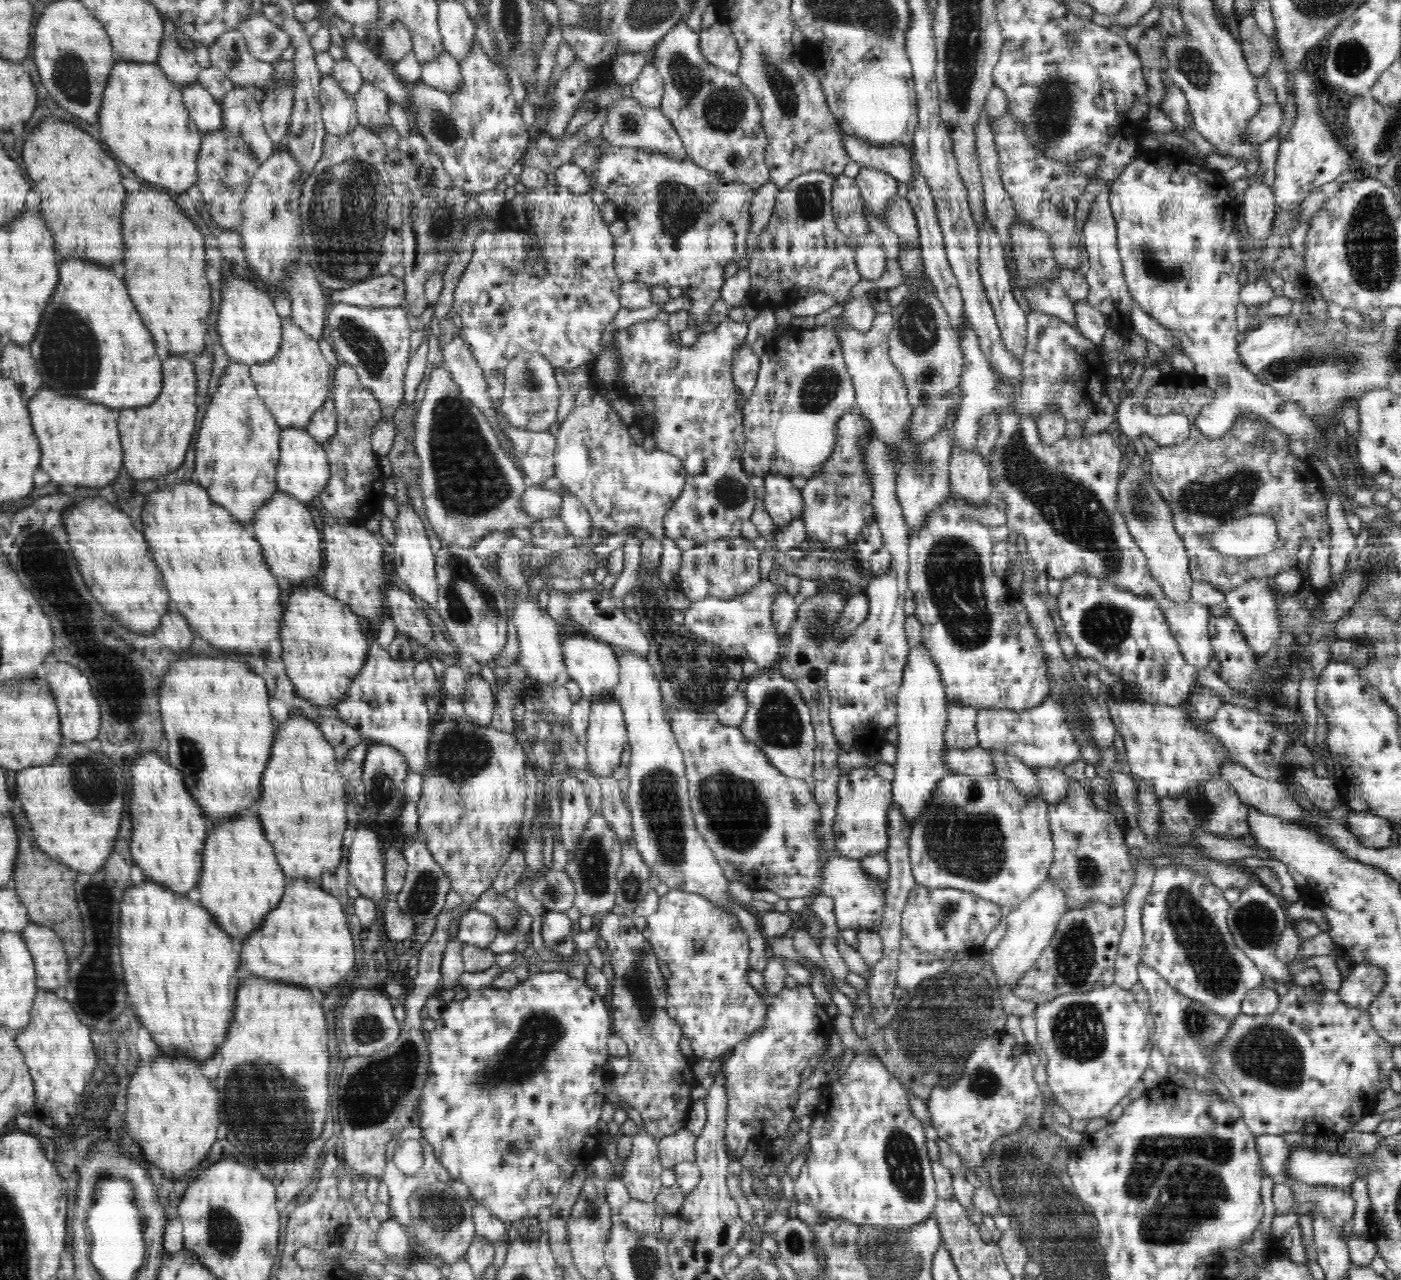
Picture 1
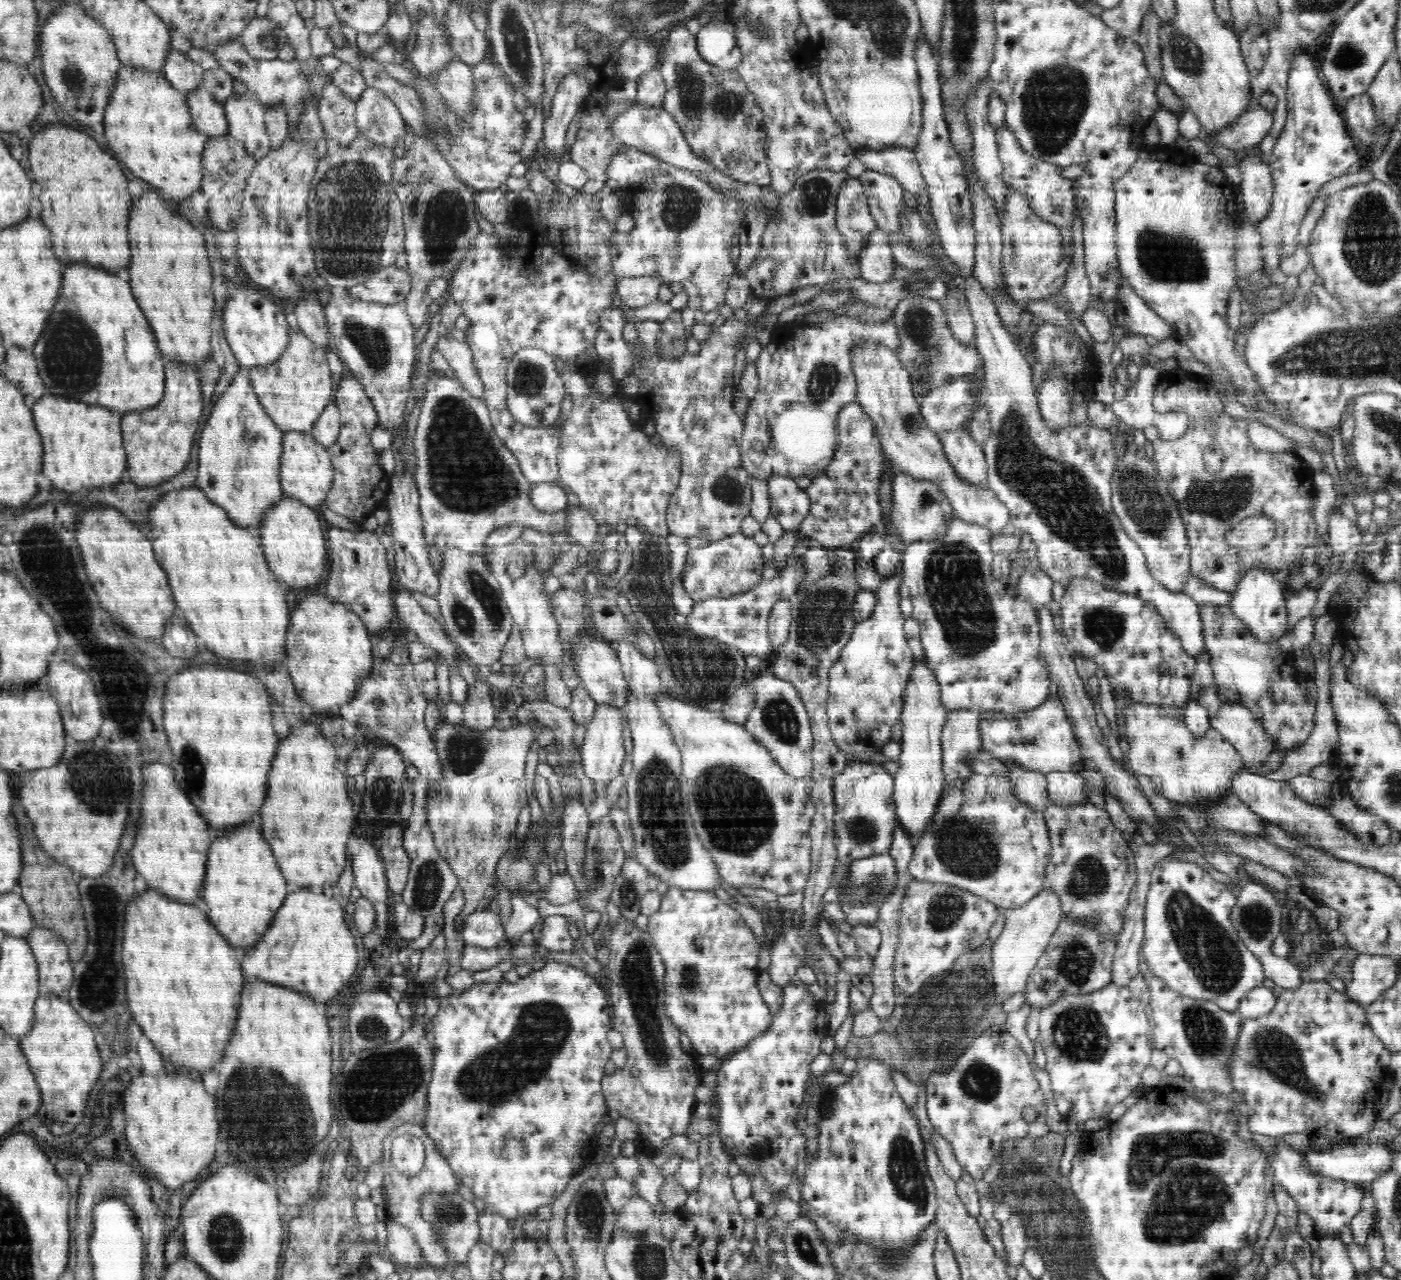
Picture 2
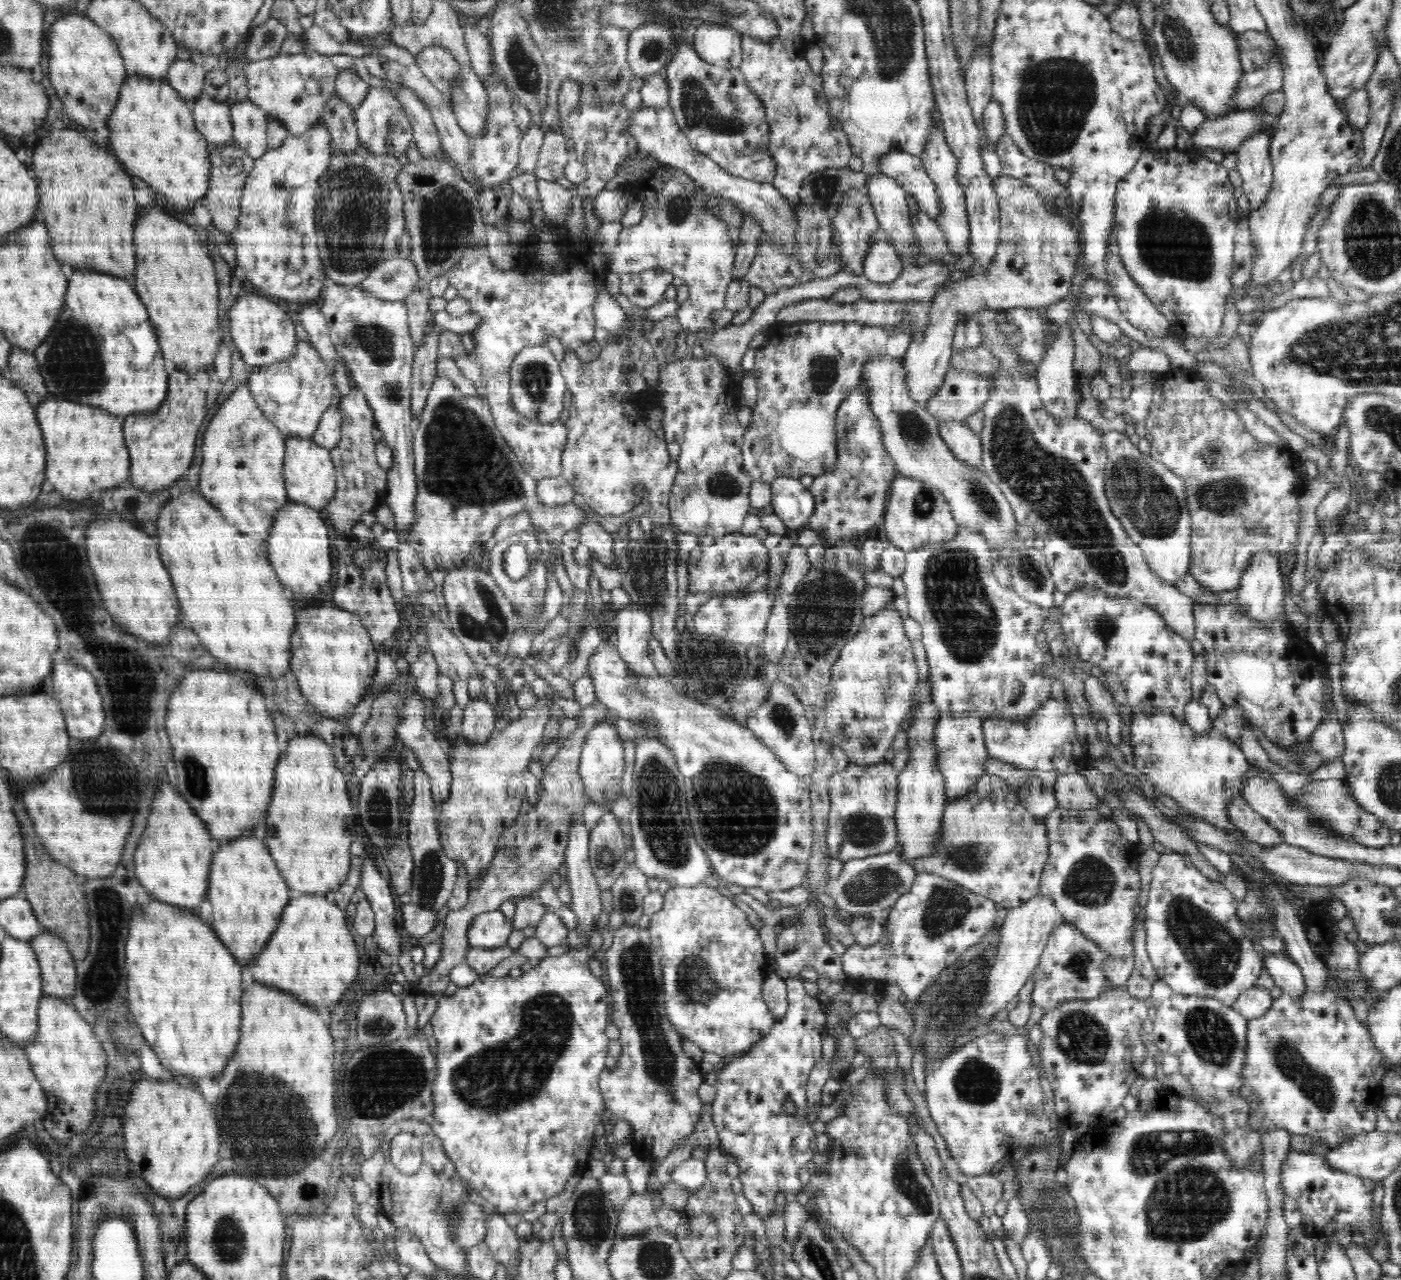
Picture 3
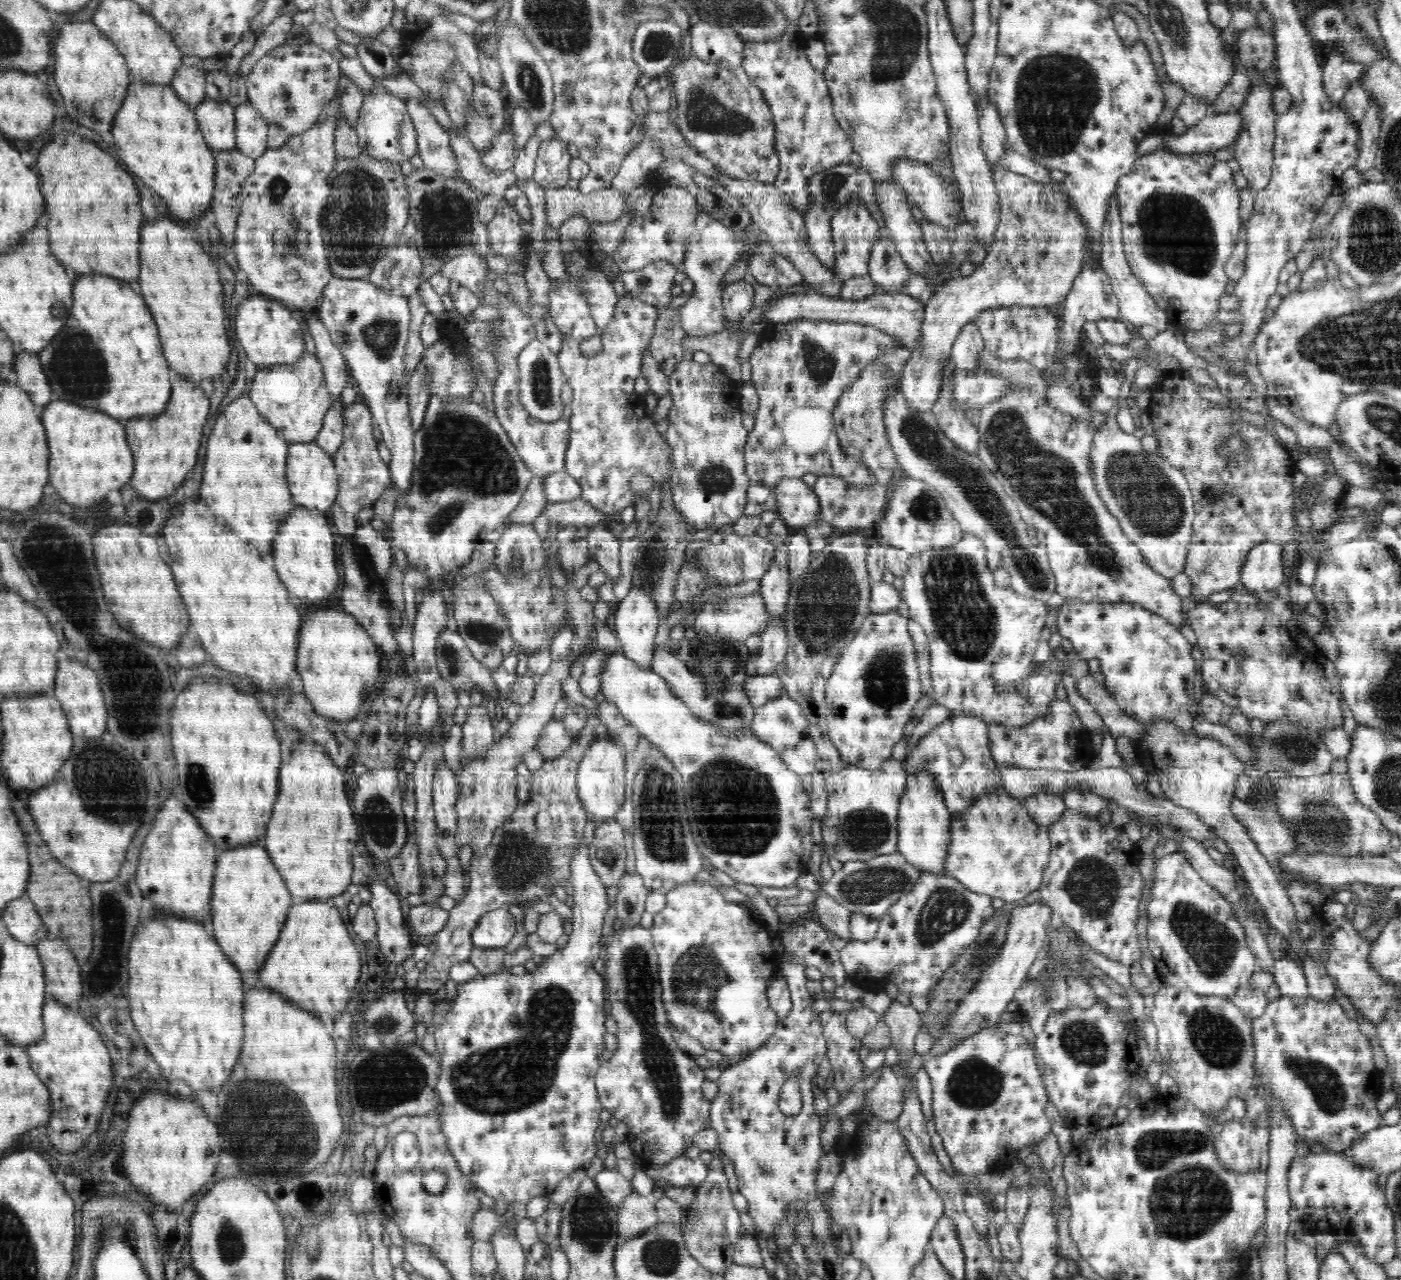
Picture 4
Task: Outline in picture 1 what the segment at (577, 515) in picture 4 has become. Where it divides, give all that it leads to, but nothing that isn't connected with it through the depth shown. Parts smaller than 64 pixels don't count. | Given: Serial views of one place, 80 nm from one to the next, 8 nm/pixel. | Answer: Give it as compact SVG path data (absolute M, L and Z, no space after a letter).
M436 366L430 373L430 382L426 388L422 404L417 411L415 422L415 450L421 461L421 476L419 483L423 493L425 515L430 521L440 543L457 544L468 549L484 536L496 532L506 532L513 527L530 529L538 518L524 515L520 509L522 494L526 492L524 475L514 467L509 454L499 447L497 436L486 422L485 416L465 396L462 396L460 387L448 372Z

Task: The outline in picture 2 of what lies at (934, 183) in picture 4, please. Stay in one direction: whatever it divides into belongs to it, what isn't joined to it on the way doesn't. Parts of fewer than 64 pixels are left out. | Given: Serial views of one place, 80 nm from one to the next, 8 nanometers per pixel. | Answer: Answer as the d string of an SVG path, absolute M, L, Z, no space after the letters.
M890 147L881 151L860 149L855 157L867 169L894 177L901 186L920 197L927 194L927 184L922 176L915 152L904 147Z

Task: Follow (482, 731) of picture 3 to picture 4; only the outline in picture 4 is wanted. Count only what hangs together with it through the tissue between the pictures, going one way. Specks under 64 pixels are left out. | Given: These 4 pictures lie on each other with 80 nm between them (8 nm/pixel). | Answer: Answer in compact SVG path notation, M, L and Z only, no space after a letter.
M470 705L467 709L466 721L461 726L463 760L484 754L494 746L497 734L492 727L488 710L483 705Z

